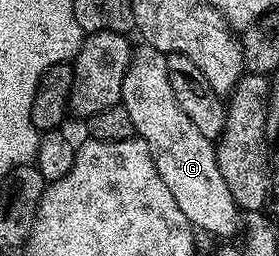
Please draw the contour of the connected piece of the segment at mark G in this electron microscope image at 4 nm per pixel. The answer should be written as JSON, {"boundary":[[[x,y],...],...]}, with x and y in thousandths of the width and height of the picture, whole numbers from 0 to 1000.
{"boundary":[[[505,176],[480,195],[477,234],[462,242],[455,270],[455,301],[441,309],[441,363],[434,367],[434,402],[455,426],[455,441],[470,441],[470,473],[477,477],[480,516],[548,586],[548,625],[570,660],[570,691],[584,691],[584,723],[599,723],[599,738],[613,738],[613,770],[627,770],[627,801],[642,801],[642,816],[656,816],[656,848],[670,848],[670,863],[688,871],[710,906],[753,902],[763,918],[835,918],[871,871],[871,840],[857,820],[849,789],[828,770],[828,738],[814,738],[814,707],[799,707],[799,676],[785,676],[785,645],[778,641],[778,598],[767,563],[742,535],[728,535],[728,520],[713,520],[713,504],[699,504],[699,488],[685,488],[685,457],[670,457],[670,441],[656,441],[656,426],[642,426],[642,395],[627,395],[627,348],[613,348],[613,316],[606,313],[606,273],[599,270],[599,219],[588,199],[563,199],[552,184]]]}

